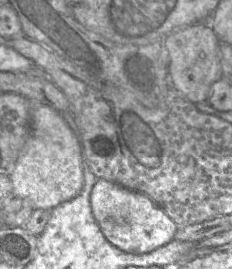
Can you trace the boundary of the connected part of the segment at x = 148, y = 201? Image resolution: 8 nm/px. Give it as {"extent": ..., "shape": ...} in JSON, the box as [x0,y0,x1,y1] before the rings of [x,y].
{"extent":[90,179,178,252],"shape":[[[97,179],[94,184],[90,204],[93,217],[104,237],[124,252],[151,252],[171,242],[178,229],[178,225],[150,197],[104,179]]]}

